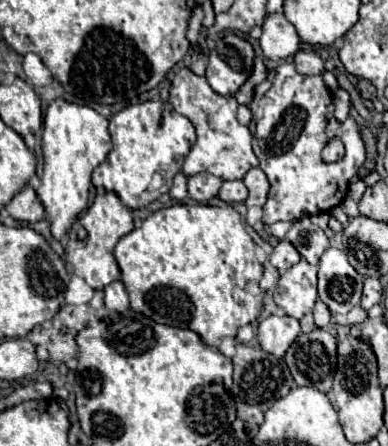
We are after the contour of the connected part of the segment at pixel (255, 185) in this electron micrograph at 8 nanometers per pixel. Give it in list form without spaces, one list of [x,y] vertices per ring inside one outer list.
[[[254,167],[254,169],[250,169],[244,175],[242,181],[244,181],[246,189],[248,189],[248,199],[244,201],[246,207],[252,207],[252,205],[262,207],[266,203],[266,195],[268,195],[268,187],[270,187],[264,171],[258,169],[258,167]]]

